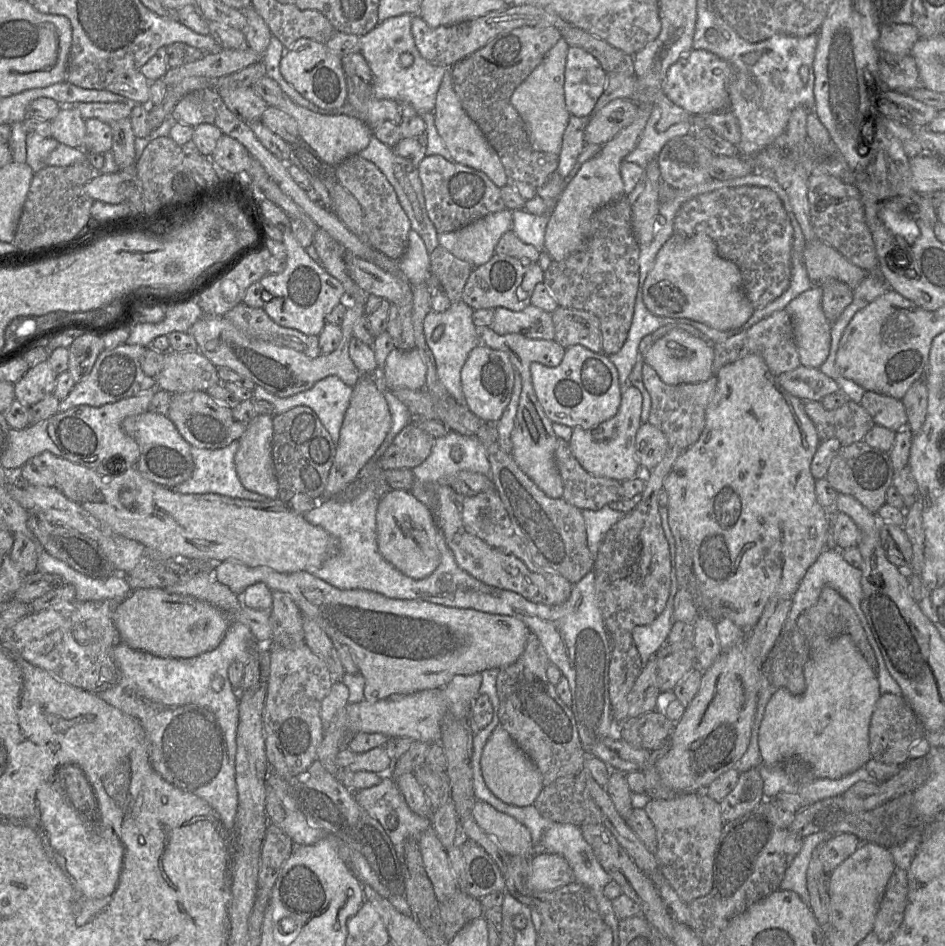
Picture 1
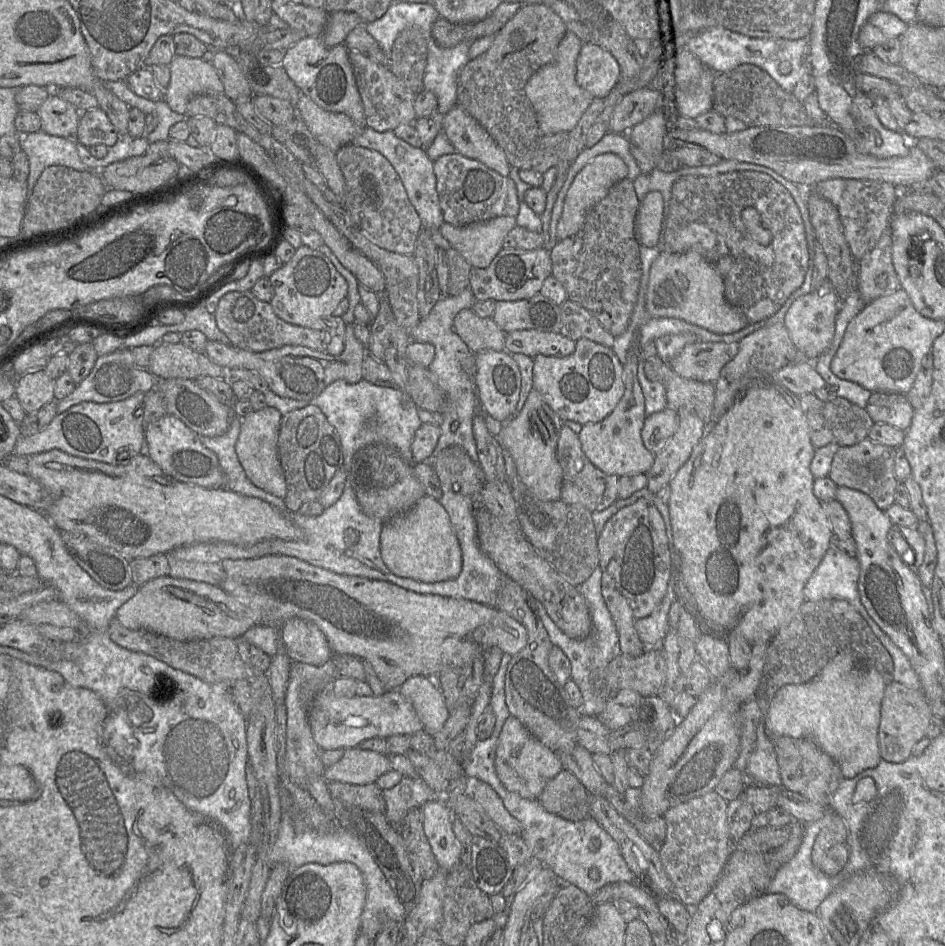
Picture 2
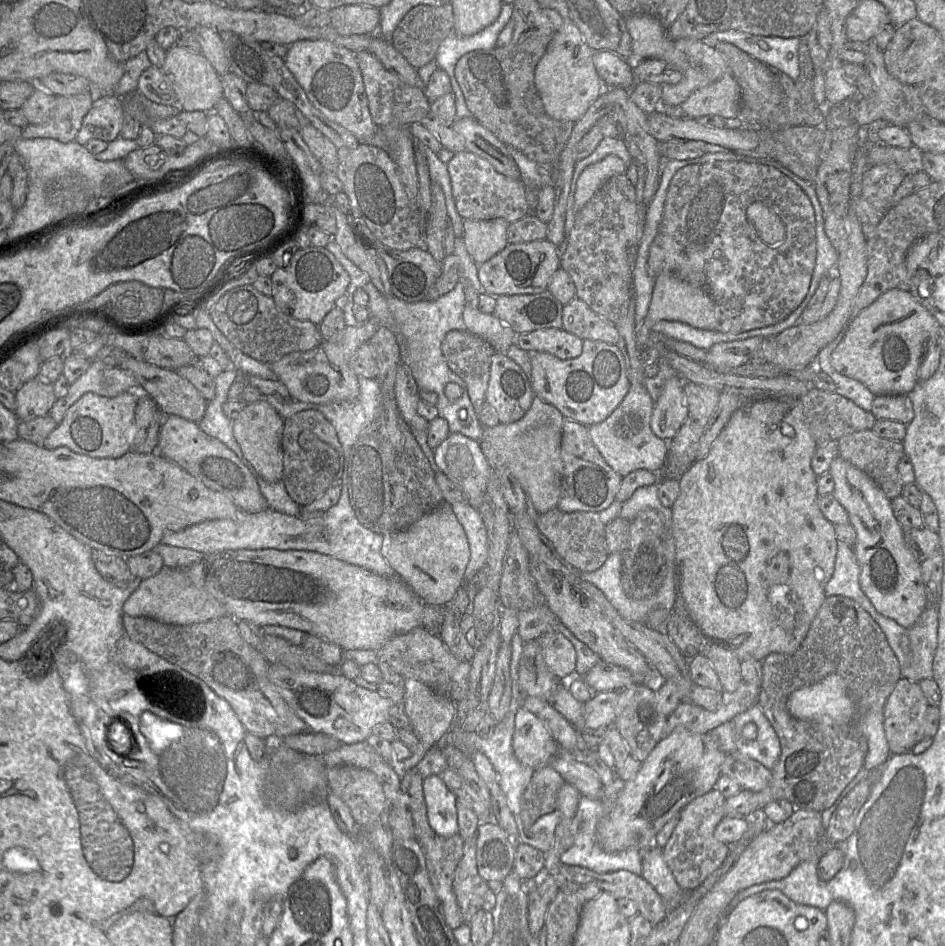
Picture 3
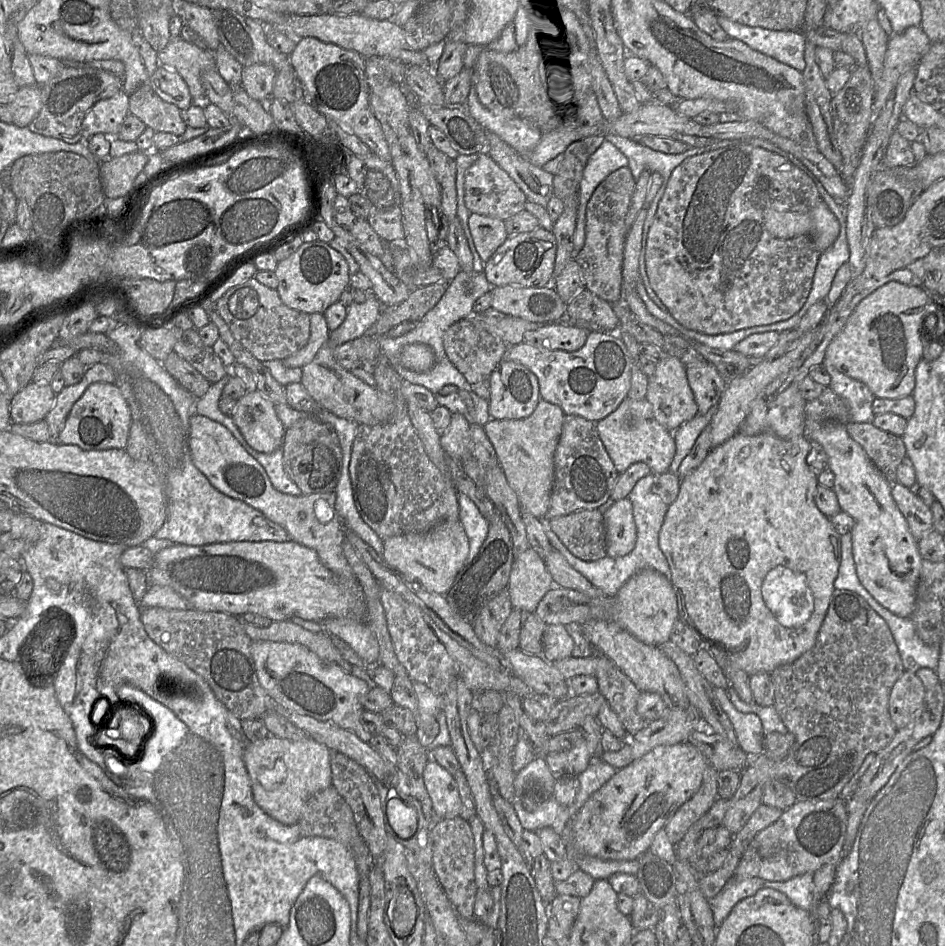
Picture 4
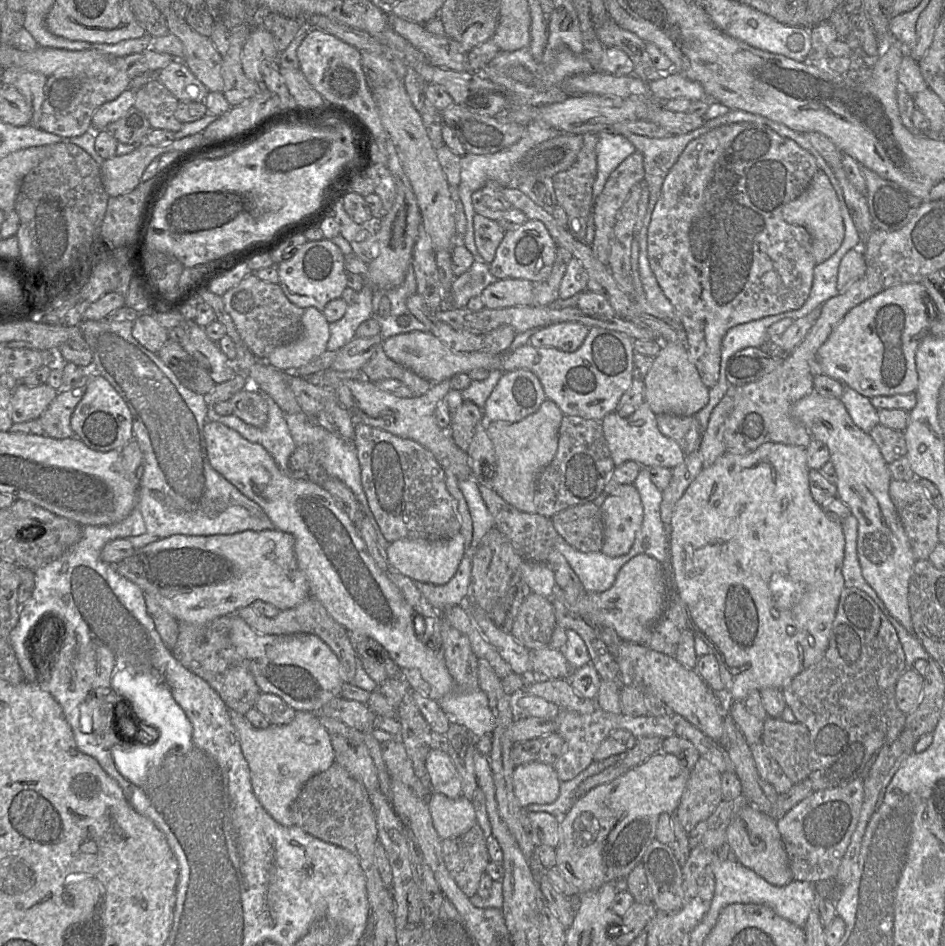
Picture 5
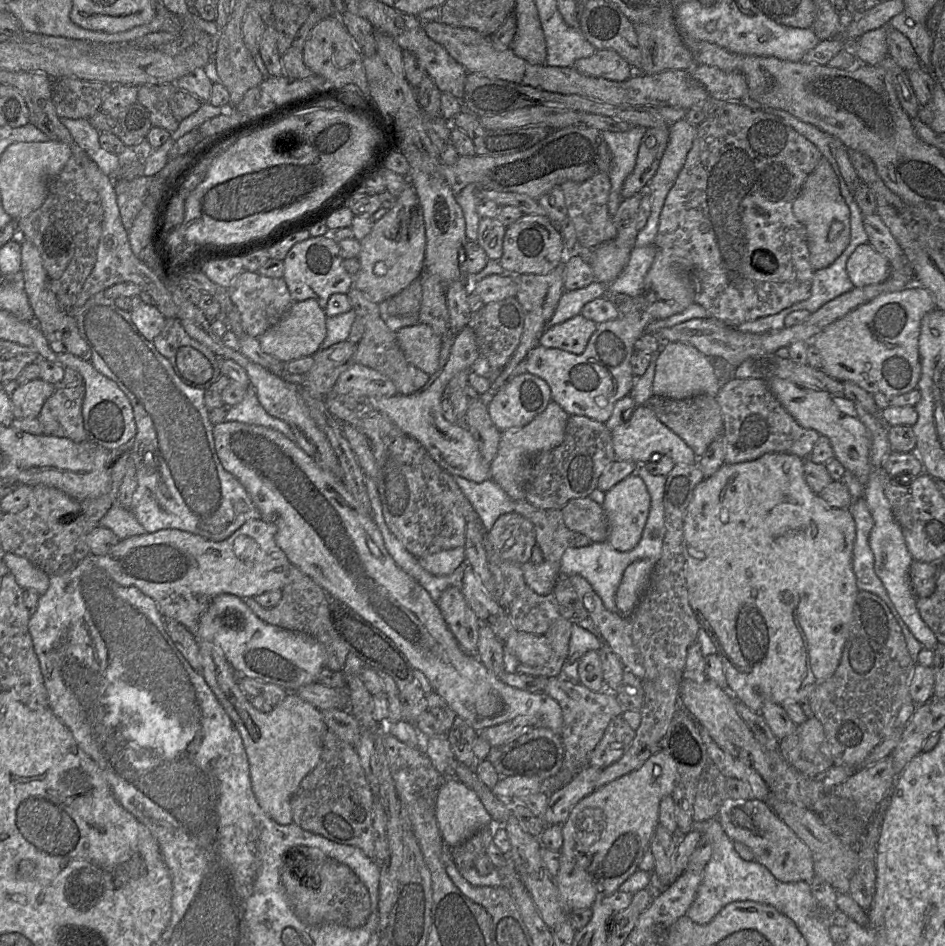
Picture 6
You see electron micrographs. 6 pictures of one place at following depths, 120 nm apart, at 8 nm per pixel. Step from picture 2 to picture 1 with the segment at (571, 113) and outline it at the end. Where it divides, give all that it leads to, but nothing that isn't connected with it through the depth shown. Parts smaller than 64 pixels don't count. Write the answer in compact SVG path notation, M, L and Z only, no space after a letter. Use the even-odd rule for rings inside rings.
M561 37L511 96L511 104L527 128L531 147L539 152L560 154L562 136L571 116L565 106L563 86L568 48L569 45Z

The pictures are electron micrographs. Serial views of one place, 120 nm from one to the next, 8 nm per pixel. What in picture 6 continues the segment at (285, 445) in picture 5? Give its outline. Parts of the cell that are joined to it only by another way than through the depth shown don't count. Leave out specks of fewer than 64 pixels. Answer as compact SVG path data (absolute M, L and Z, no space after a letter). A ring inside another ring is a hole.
M253 387L246 390L243 401L232 406L225 416L224 422L237 421L249 425L265 426L284 434L288 439L295 441L290 426L276 417L268 414L259 402Z

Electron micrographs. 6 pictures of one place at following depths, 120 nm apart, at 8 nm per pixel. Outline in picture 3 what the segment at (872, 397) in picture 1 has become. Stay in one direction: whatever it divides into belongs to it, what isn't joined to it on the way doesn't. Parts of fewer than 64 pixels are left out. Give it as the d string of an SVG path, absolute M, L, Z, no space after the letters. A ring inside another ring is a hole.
M908 394L877 395L871 410L876 419L889 419L907 425L914 418L912 401Z

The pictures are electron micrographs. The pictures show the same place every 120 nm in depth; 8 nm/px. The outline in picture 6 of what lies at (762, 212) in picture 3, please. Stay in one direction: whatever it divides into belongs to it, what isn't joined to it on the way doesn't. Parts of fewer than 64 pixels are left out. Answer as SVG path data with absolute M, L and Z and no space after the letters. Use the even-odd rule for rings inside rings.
M822 157L806 178L793 203L793 214L805 227L810 263L814 271L830 266L850 241L850 210L840 192L839 180L830 164Z

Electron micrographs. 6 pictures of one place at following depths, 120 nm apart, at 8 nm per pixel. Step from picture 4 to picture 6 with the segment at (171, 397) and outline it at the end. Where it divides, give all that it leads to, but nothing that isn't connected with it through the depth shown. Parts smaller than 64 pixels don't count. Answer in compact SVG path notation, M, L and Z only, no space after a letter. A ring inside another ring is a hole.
M99 292L80 309L71 312L81 337L91 350L91 363L97 371L113 380L131 402L136 435L131 442L131 457L137 470L138 486L133 494L131 511L148 533L179 529L212 541L231 536L248 520L261 514L243 485L222 466L213 437L210 410L205 405L205 390L184 384L171 363L147 340L131 319L131 313L118 308L113 299Z

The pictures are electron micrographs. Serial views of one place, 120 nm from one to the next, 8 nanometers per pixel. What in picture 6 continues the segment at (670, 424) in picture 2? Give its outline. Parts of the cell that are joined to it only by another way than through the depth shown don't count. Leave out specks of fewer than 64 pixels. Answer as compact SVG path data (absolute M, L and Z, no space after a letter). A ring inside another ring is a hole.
M680 341L664 342L656 359L655 375L652 384L653 395L672 399L685 399L699 394L717 396L720 389L715 374L714 361L694 346Z

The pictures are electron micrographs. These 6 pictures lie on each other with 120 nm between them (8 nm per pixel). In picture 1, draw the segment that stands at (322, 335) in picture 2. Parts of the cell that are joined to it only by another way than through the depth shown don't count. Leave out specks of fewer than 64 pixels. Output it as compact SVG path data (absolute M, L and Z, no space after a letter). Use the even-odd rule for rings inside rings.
M242 301L223 317L249 337L292 348L310 358L321 354L318 336L276 324L263 308L249 307Z

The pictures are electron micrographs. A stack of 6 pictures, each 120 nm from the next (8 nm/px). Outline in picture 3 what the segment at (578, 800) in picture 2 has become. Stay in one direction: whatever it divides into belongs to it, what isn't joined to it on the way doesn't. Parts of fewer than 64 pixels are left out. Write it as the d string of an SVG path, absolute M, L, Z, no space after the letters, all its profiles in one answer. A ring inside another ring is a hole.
M550 765L543 766L535 770L530 783L526 787L521 797L521 817L526 829L537 821L539 817L544 814L551 813L557 808L557 793L560 787L564 784L565 780Z

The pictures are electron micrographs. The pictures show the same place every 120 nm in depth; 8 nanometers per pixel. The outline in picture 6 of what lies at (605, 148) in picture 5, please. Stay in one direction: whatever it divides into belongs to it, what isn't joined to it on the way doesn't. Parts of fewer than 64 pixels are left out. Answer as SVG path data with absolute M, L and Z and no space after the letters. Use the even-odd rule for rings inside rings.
M633 127L625 132L602 131L602 136L611 153L609 178L611 190L608 208L615 215L621 202L621 190L627 177L635 168L638 151L647 128Z

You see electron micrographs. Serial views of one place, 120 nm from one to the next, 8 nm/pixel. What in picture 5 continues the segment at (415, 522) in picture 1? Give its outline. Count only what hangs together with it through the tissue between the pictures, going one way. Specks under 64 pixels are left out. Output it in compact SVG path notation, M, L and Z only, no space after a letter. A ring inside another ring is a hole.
M460 532L447 539L399 539L386 548L385 557L392 569L415 582L444 585L456 574L465 555L465 538Z

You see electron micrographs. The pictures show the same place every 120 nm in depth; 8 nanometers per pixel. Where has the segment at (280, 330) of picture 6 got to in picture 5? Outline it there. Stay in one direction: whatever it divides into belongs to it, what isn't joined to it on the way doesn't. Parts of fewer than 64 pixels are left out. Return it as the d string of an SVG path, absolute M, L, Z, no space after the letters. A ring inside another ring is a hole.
M315 307L304 309L302 330L295 340L275 348L267 362L282 371L295 371L327 351L330 327L323 311Z

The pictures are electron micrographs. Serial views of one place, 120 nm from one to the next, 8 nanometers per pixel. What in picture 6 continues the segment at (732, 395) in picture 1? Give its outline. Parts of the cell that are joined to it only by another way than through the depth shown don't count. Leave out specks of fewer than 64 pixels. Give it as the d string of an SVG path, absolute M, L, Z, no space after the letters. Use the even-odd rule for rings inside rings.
M766 453L754 460L735 464L724 463L713 475L705 477L693 491L684 518L682 553L685 559L684 575L689 604L699 622L712 639L719 655L728 688L755 712L760 712L766 701L804 703L814 689L829 679L836 671L853 621L853 608L860 591L853 571L852 556L856 537L853 516L849 509L826 505L807 484L804 477L805 459L788 453Z

